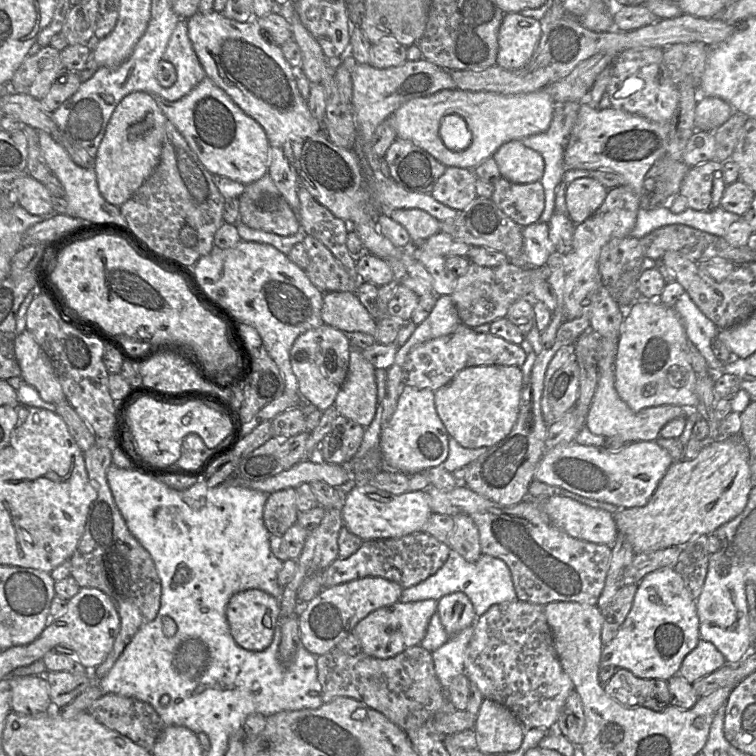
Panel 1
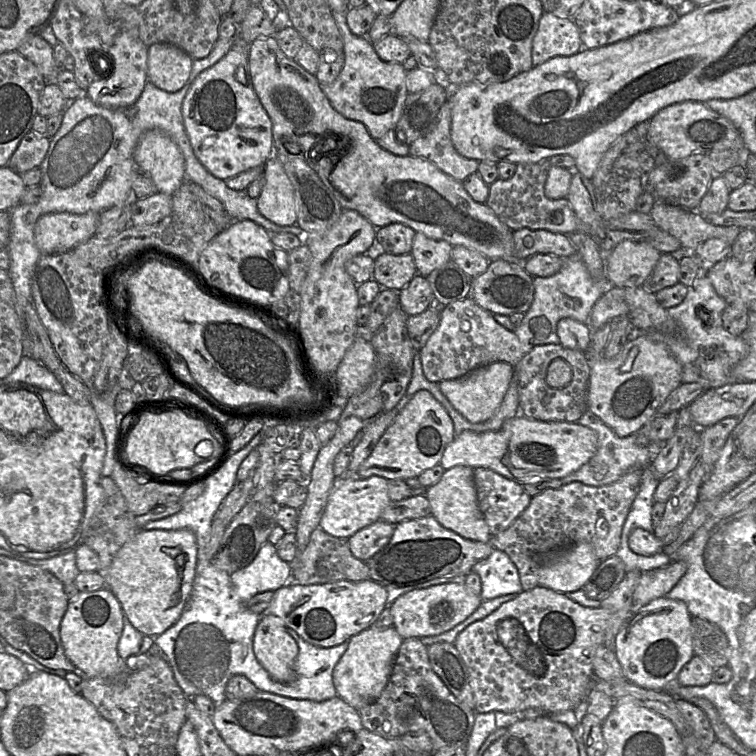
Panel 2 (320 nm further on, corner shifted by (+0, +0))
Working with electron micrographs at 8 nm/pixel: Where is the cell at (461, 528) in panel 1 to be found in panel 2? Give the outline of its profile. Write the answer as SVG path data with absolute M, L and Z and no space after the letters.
M458 465L445 470L439 482L431 487L424 488L423 494L430 503L431 515L444 528L469 540L483 543L490 541L490 529L479 508L474 473L471 467Z

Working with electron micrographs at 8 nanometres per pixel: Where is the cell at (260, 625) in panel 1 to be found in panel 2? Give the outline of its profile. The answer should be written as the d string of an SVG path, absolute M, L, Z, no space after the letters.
M261 614L253 636L253 651L263 668L276 681L292 682L299 648L286 632L285 623L270 614Z

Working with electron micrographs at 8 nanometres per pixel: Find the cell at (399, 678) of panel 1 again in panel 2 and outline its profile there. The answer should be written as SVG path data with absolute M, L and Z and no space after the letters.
M414 637L402 642L389 681L379 698L358 711L363 727L385 738L399 738L407 732L425 731L432 740L434 751L444 747L467 747L476 718L476 711L459 701L435 673L429 660L427 646L420 638Z

